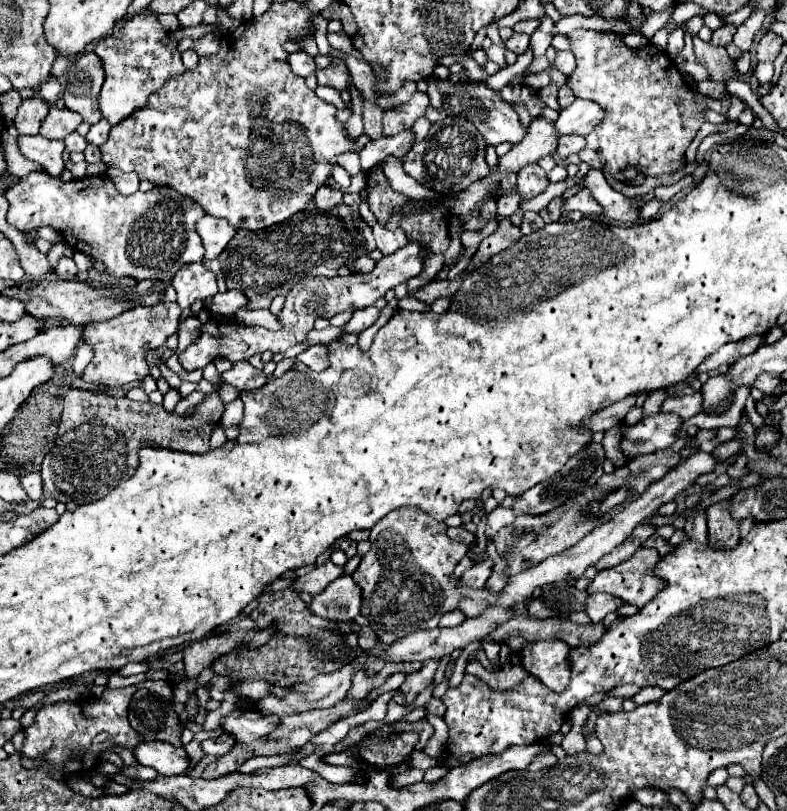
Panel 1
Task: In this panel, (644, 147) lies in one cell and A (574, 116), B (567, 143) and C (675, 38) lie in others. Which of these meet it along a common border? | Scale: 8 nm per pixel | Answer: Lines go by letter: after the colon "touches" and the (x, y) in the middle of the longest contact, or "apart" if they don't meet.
A: touches (599, 106)
B: touches (583, 145)
C: touches (667, 55)

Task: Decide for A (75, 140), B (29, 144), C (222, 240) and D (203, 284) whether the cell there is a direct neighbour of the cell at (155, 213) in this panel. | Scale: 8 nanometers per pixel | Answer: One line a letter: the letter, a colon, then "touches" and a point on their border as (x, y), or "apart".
A: apart
B: touches (51, 175)
C: touches (199, 236)
D: touches (183, 265)

